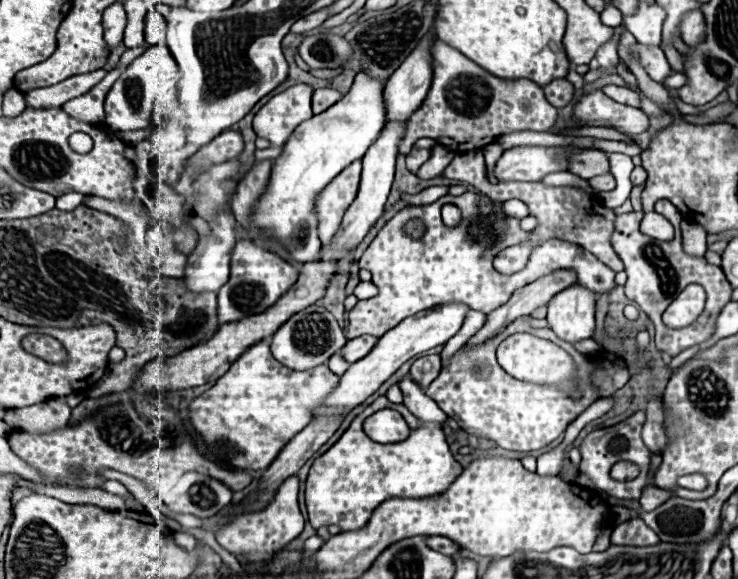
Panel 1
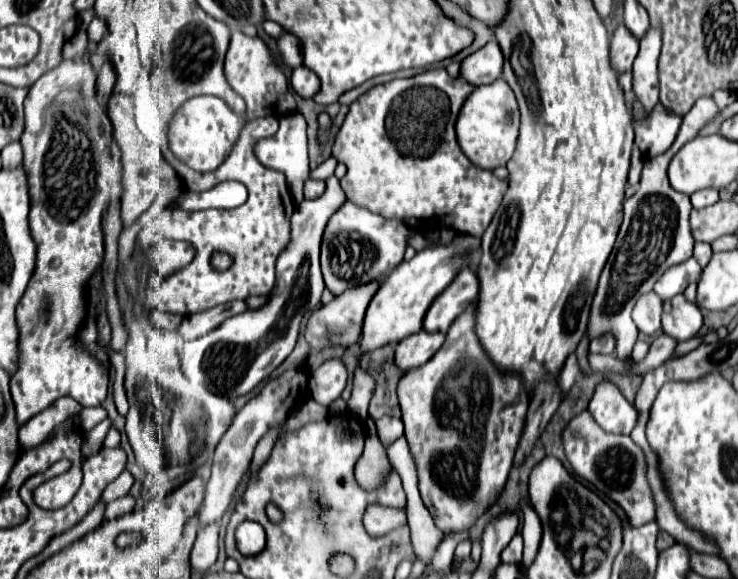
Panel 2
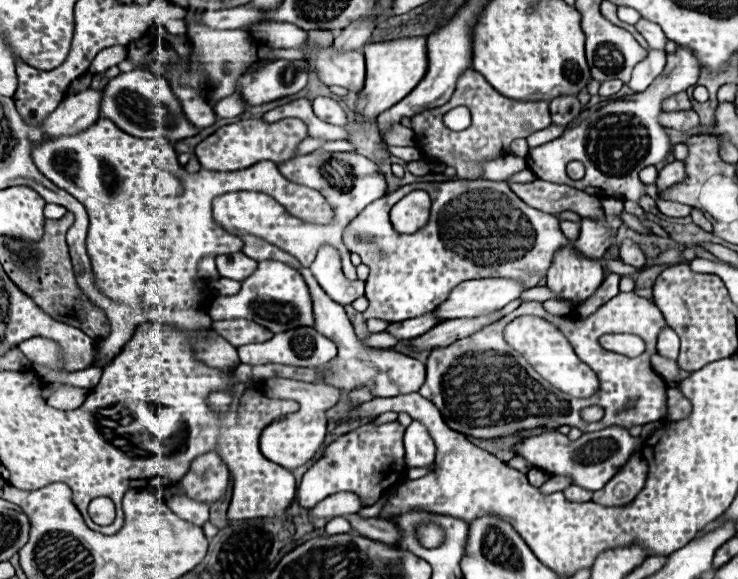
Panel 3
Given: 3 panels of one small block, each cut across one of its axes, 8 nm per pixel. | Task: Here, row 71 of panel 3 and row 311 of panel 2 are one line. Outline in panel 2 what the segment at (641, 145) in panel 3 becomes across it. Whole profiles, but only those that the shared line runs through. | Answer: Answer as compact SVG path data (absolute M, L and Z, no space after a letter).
M682 294L664 302L662 330L666 336L674 338L676 342L690 340L700 332L702 326L704 326L704 318L700 308L694 302L684 300Z

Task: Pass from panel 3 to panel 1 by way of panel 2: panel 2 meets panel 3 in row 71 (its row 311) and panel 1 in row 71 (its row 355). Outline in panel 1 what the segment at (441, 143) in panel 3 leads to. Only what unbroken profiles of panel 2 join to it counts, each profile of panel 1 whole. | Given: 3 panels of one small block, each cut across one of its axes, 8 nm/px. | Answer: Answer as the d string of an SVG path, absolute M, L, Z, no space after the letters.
M444 42L432 46L434 80L422 106L410 116L406 140L400 142L400 152L408 154L410 146L426 136L452 148L454 152L468 152L494 142L502 134L516 130L548 132L556 122L556 108L548 104L538 84L530 80L496 80L484 68L472 64L464 54L456 52Z

